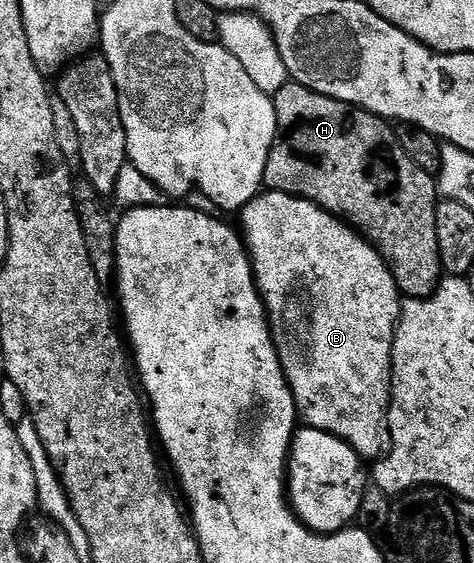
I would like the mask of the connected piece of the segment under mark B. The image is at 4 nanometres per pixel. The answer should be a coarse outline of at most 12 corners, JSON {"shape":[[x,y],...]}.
{"shape":[[303,197],[240,232],[301,424],[390,447],[386,260]]}

